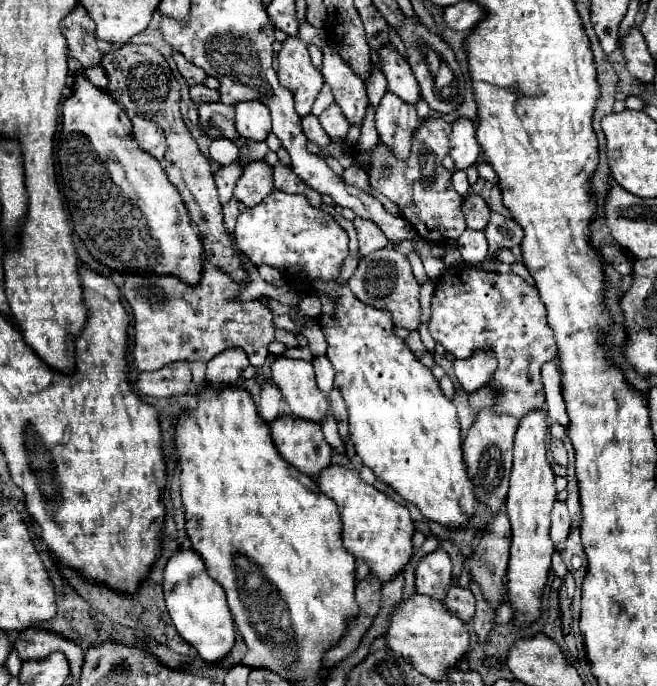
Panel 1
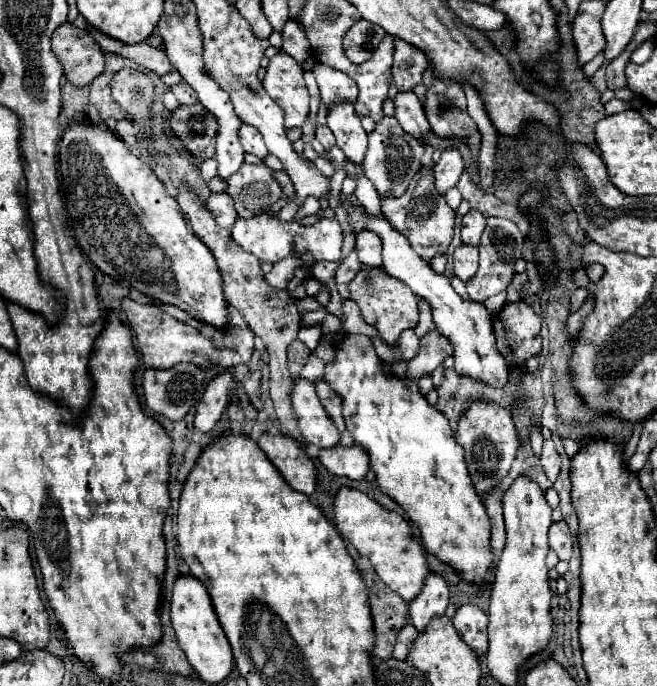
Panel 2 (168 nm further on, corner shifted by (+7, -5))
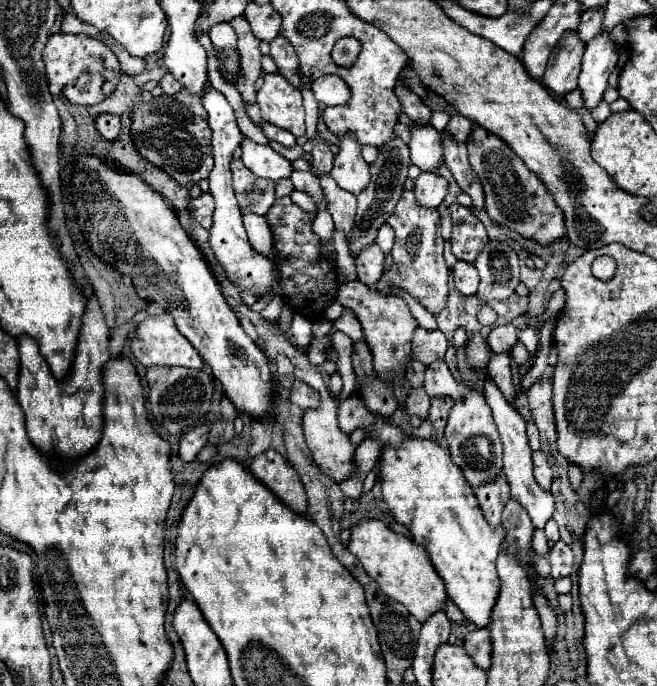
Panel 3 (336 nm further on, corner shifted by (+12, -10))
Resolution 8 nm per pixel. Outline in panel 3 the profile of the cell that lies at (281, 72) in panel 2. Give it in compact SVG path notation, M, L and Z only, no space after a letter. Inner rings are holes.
M280 73L264 77L264 85L258 91L258 107L264 121L290 131L294 137L304 135L302 95Z

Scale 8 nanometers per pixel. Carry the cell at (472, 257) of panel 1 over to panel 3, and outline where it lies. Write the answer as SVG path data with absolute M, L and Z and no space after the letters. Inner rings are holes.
M456 263L454 271L452 271L452 277L454 277L454 285L456 289L466 295L466 297L474 297L476 291L478 291L478 271L472 263Z

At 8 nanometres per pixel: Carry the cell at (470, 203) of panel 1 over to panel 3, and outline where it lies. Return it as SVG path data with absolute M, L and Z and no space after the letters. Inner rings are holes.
M452 203L450 207L452 219L452 253L456 259L474 263L484 245L488 243L488 235L480 219L472 213L472 209Z

